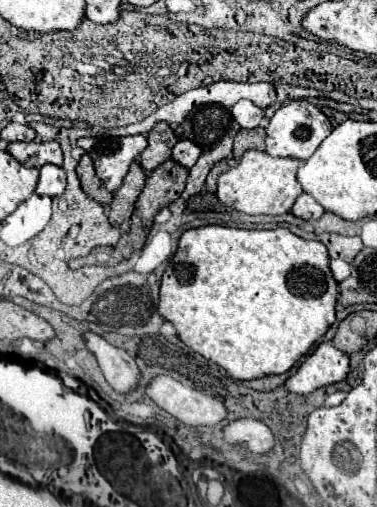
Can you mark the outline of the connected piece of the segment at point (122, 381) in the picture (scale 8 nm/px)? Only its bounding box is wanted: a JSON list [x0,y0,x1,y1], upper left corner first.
[85,332,141,394]

